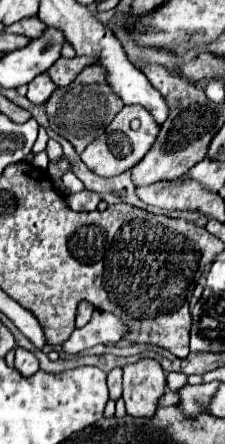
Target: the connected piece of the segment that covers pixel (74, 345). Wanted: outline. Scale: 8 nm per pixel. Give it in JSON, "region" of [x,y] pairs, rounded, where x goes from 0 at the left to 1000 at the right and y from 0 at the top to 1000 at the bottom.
{"region":[[[413,703],[387,734],[333,739],[307,766],[280,770],[280,793],[351,797],[431,775],[520,775],[564,757],[564,730],[484,703]]]}

